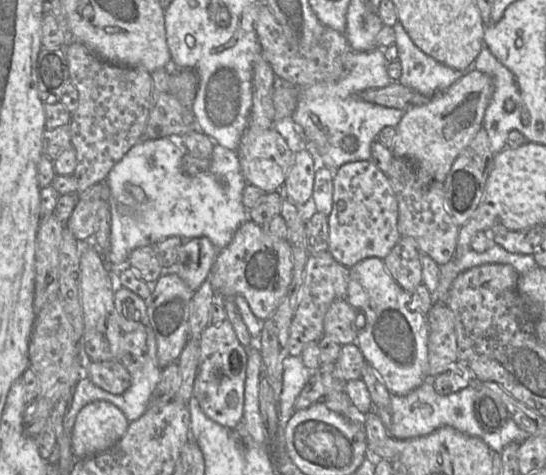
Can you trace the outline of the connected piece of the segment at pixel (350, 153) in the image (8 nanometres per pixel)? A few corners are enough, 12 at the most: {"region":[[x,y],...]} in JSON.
{"region":[[382,49],[299,87],[291,119],[315,166],[370,160],[405,110],[359,97],[392,82]]}

